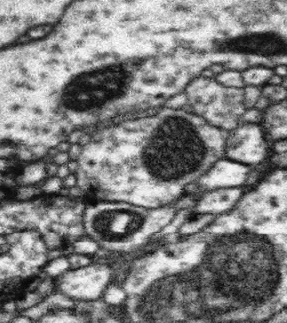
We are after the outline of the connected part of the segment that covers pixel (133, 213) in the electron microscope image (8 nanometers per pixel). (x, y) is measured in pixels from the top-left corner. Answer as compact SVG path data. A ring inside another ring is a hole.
M188 193L177 204L171 204L167 208L157 208L155 210L133 206L128 202L87 200L87 205L83 211L83 228L86 235L94 240L99 246L107 248L108 252L119 252L119 254L129 254L139 250L141 246L149 244L155 234L159 234L175 214L183 208L195 206L201 194Z

